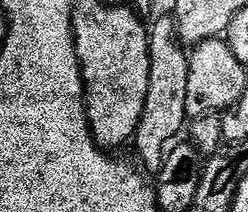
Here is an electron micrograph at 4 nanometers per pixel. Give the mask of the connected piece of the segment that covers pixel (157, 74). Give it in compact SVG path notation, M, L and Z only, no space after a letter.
M170 16L159 17L153 23L151 21L149 34L149 89L145 96L144 113L136 127L133 146L135 145L135 153L139 156L138 164L144 170L157 171L163 166L168 149L180 140L189 121L185 111L185 95L189 91L189 53L181 44L175 31L174 20Z

